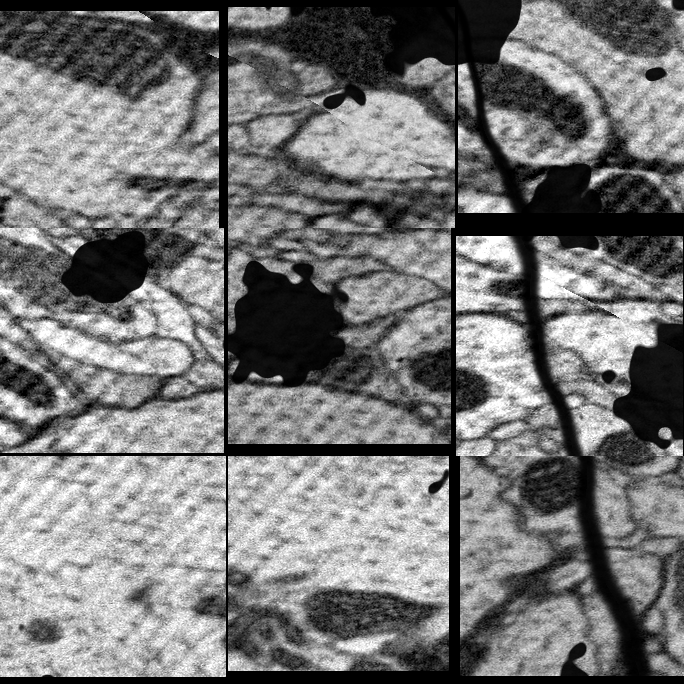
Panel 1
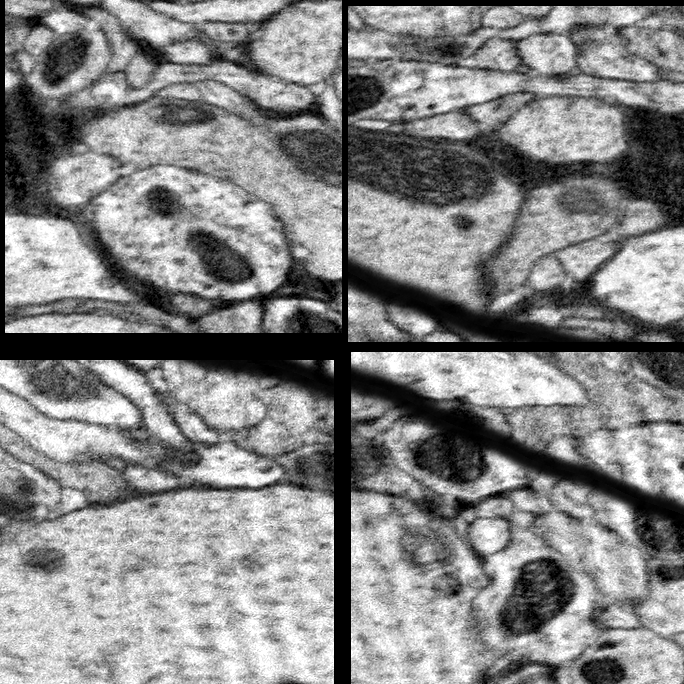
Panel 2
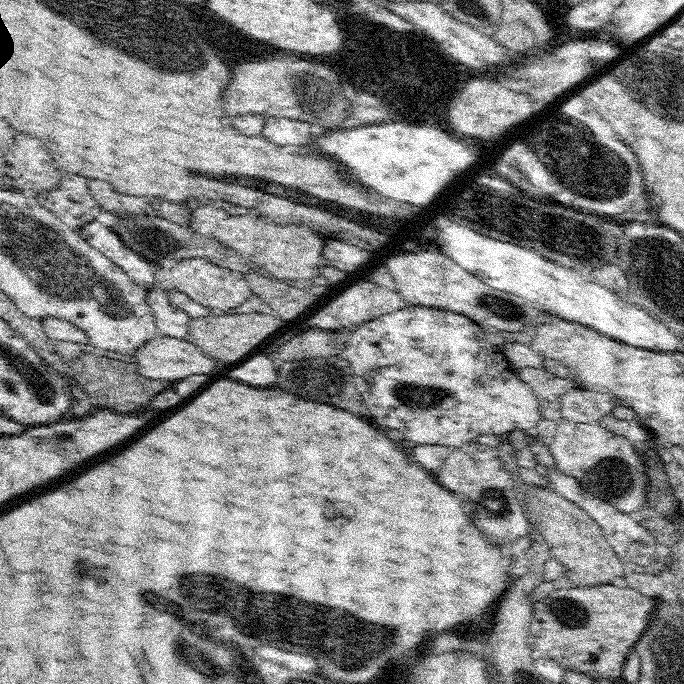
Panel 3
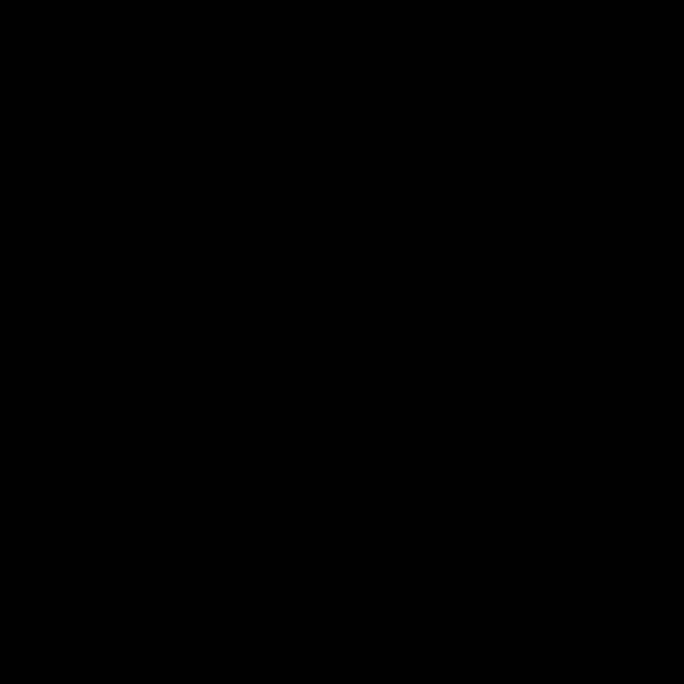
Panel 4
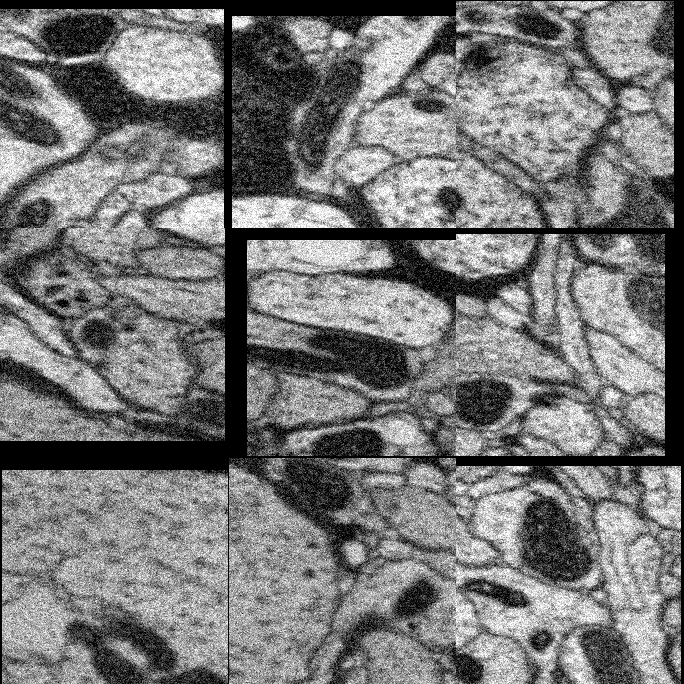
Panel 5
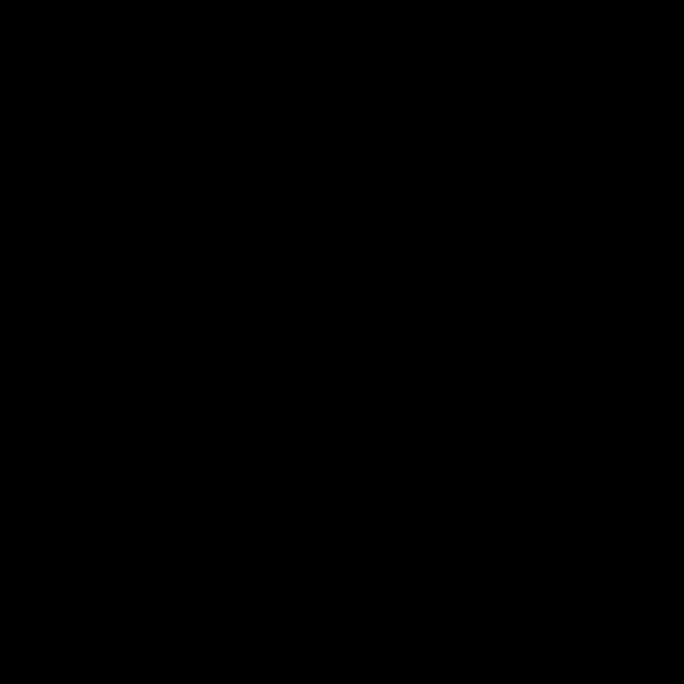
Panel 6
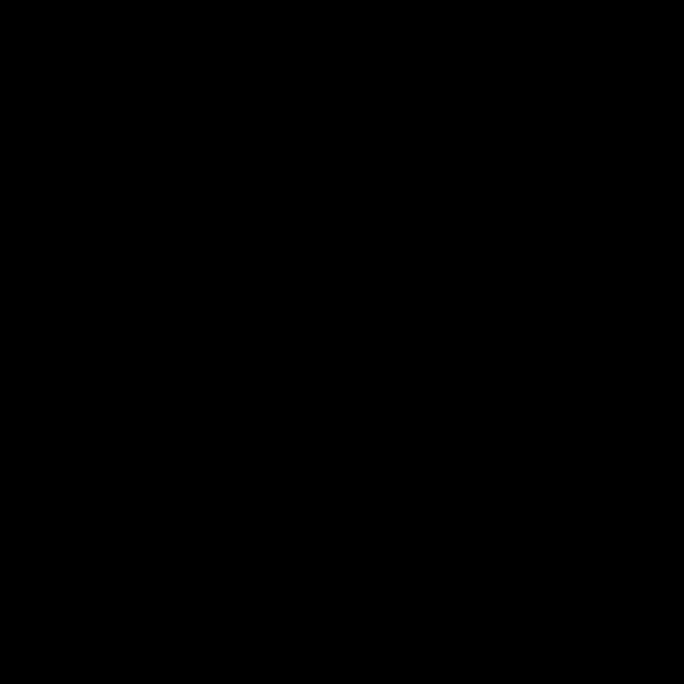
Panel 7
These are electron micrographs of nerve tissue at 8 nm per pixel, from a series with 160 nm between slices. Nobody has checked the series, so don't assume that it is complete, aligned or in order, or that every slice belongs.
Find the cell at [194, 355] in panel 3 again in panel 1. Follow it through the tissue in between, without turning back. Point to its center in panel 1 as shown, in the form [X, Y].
[166, 358]

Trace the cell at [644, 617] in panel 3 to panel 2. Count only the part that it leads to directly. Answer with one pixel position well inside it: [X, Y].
[632, 674]

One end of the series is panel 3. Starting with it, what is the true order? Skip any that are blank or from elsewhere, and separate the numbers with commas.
3, 1, 2, 5

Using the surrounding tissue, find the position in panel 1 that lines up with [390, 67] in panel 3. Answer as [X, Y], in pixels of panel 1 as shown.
[351, 30]

